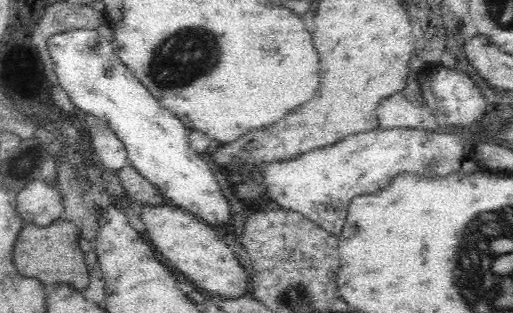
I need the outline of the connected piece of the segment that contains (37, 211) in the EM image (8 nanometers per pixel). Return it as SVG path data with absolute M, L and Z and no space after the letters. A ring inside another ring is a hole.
M41 177L32 180L16 195L16 209L25 224L41 227L50 225L67 213L62 205L61 193Z

